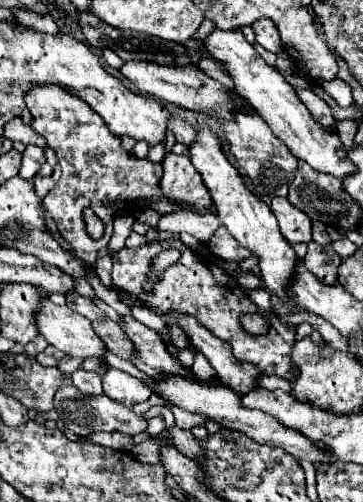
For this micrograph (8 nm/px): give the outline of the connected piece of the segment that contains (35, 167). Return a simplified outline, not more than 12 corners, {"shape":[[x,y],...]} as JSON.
{"shape":[[26,146],[20,174],[32,180],[46,162],[42,148]]}

